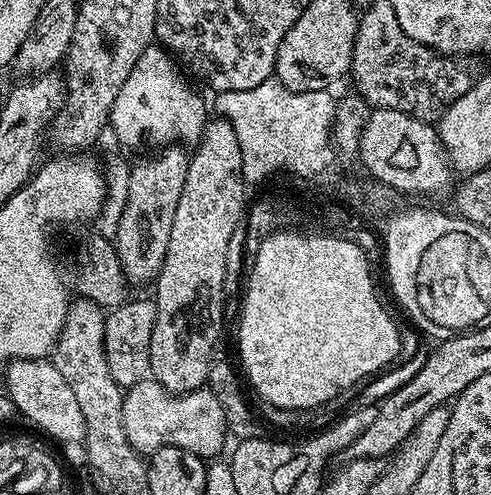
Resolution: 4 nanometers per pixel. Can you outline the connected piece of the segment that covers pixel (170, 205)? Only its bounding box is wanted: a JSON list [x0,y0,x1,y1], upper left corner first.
[114,143,190,286]

